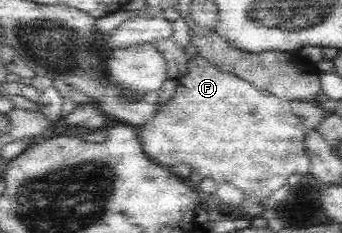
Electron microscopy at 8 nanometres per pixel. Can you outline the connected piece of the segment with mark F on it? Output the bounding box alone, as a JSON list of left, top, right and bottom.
[138,51,311,203]

